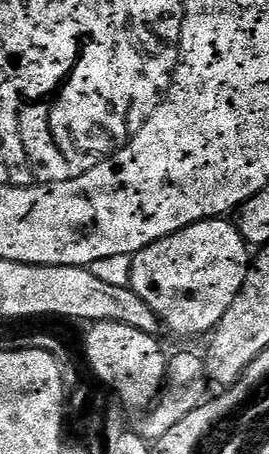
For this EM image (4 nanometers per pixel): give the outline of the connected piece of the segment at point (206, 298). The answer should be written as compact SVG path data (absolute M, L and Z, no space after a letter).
M205 219L186 227L177 233L171 233L153 245L148 245L142 252L132 257L131 289L155 311L160 324L165 330L177 333L180 337L200 337L211 334L217 323L230 311L230 303L238 299L242 283L250 268L250 246L240 235L240 230L228 219Z

